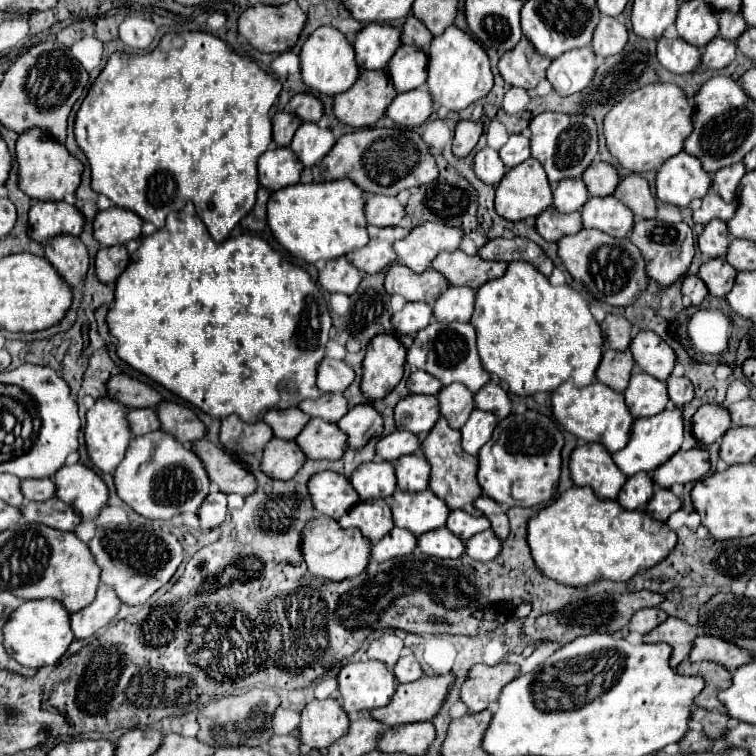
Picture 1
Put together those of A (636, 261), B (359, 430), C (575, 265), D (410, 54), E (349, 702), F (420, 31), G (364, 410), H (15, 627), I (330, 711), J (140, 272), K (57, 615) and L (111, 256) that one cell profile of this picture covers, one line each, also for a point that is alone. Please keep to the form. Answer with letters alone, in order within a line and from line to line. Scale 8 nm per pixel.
A C
B G
D
E
F
H K
I
J
L

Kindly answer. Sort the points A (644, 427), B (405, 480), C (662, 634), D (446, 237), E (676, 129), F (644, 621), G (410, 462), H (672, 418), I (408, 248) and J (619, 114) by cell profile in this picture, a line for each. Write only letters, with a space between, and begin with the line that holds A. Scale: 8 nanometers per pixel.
A H
B G
C
D I
E J
F

